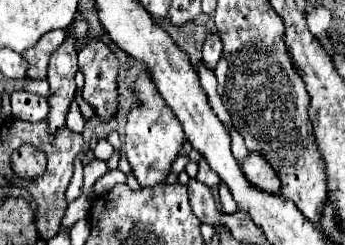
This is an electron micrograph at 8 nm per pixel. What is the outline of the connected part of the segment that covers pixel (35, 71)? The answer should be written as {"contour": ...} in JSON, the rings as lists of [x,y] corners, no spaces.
{"contour":[[[57,29],[51,31],[49,35],[43,35],[29,51],[23,53],[23,57],[29,63],[27,77],[29,79],[47,79],[47,63],[51,53],[65,41],[67,31]]]}

